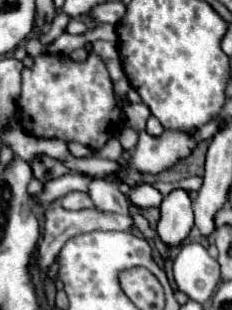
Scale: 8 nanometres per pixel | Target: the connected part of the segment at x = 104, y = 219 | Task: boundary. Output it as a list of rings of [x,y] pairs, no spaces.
[[[57,201],[51,205],[43,207],[45,211],[45,233],[43,233],[43,241],[39,243],[39,251],[37,251],[37,261],[35,267],[37,269],[47,269],[53,259],[57,259],[61,247],[75,235],[81,233],[89,233],[95,229],[117,229],[117,231],[131,231],[135,227],[133,217],[131,215],[119,215],[119,213],[101,213],[99,209],[83,209],[83,211],[67,211],[63,209]]]

